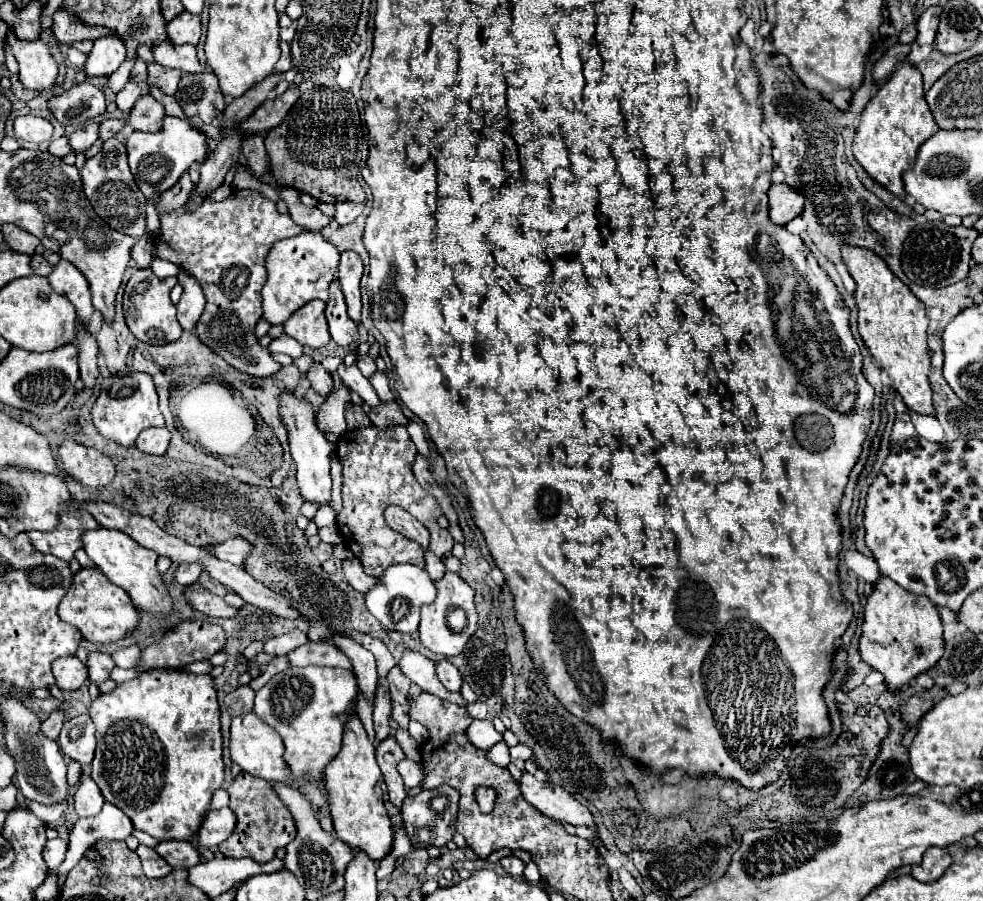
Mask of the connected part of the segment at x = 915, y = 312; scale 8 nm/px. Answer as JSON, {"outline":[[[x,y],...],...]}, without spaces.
{"outline":[[[841,244],[843,262],[853,276],[857,290],[855,300],[859,308],[859,334],[869,348],[871,356],[885,368],[893,380],[893,388],[901,394],[903,402],[917,414],[933,414],[929,374],[929,350],[927,350],[927,316],[925,306],[915,294],[887,268],[875,252],[867,248],[853,248]]]}

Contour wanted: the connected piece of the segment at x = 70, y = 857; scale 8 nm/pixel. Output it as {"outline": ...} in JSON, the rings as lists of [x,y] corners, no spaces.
{"outline":[[[105,802],[101,812],[91,818],[79,818],[69,836],[69,848],[65,862],[55,870],[55,874],[67,874],[83,858],[85,850],[97,840],[125,840],[133,832],[129,816],[125,816],[117,806]]]}

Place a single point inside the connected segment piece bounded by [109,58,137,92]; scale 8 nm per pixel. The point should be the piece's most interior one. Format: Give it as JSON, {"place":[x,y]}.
{"place":[120,77]}

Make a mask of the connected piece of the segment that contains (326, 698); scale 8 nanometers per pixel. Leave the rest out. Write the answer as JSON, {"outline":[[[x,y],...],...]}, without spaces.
{"outline":[[[305,666],[275,674],[257,694],[253,714],[273,726],[285,744],[285,760],[295,776],[311,772],[323,776],[323,768],[341,750],[343,726],[351,712],[355,712],[357,678],[341,668]]]}

